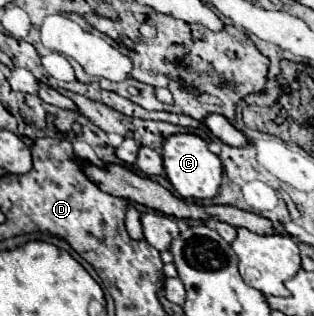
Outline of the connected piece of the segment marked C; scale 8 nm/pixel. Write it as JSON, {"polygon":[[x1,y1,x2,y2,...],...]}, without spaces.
{"polygon":[[172,134,162,144,162,156,164,156,164,172,174,186,174,190,182,198,194,198,194,200,206,200,214,198,218,194,218,188,222,184,222,162,216,154,208,150,208,144,196,136,196,134]]}

